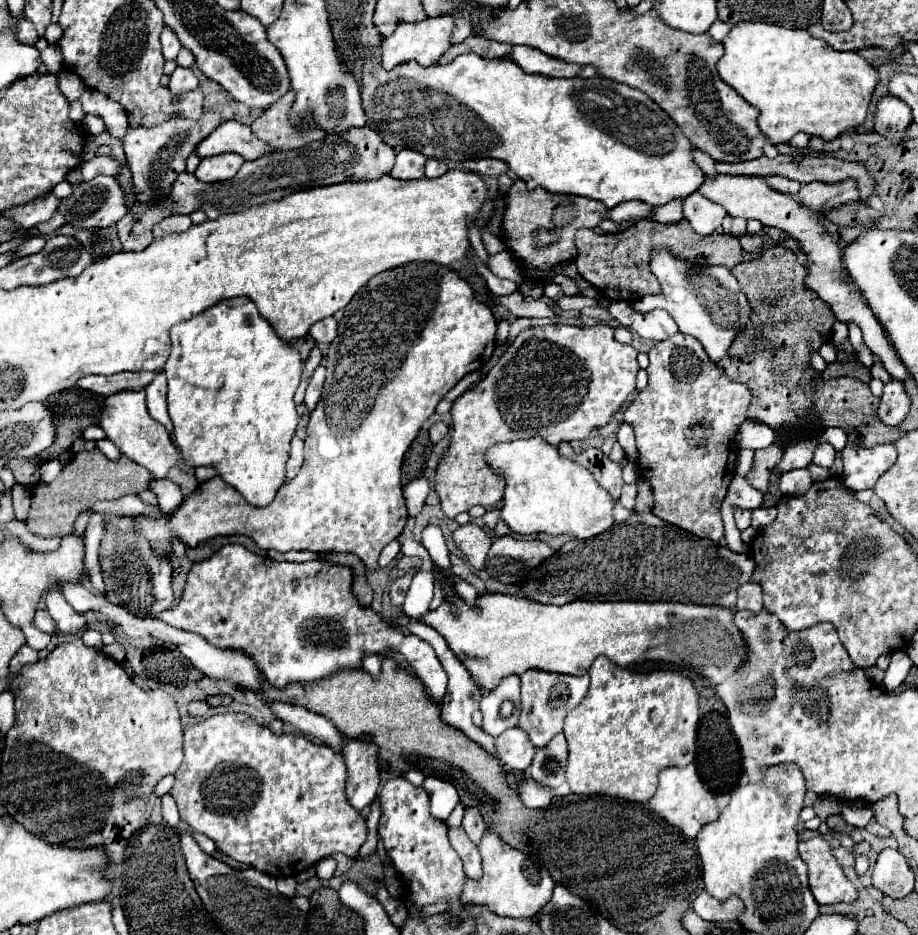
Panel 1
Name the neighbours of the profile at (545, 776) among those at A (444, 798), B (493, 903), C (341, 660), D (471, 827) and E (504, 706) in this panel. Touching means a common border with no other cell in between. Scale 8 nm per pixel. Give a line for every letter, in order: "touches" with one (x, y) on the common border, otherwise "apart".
A: apart
B: apart
C: apart
D: apart
E: apart

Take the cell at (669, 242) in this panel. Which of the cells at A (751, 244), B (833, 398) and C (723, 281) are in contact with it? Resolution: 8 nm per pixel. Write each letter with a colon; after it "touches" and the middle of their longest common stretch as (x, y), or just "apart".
A: touches (741, 246)
B: touches (738, 264)
C: touches (677, 258)

